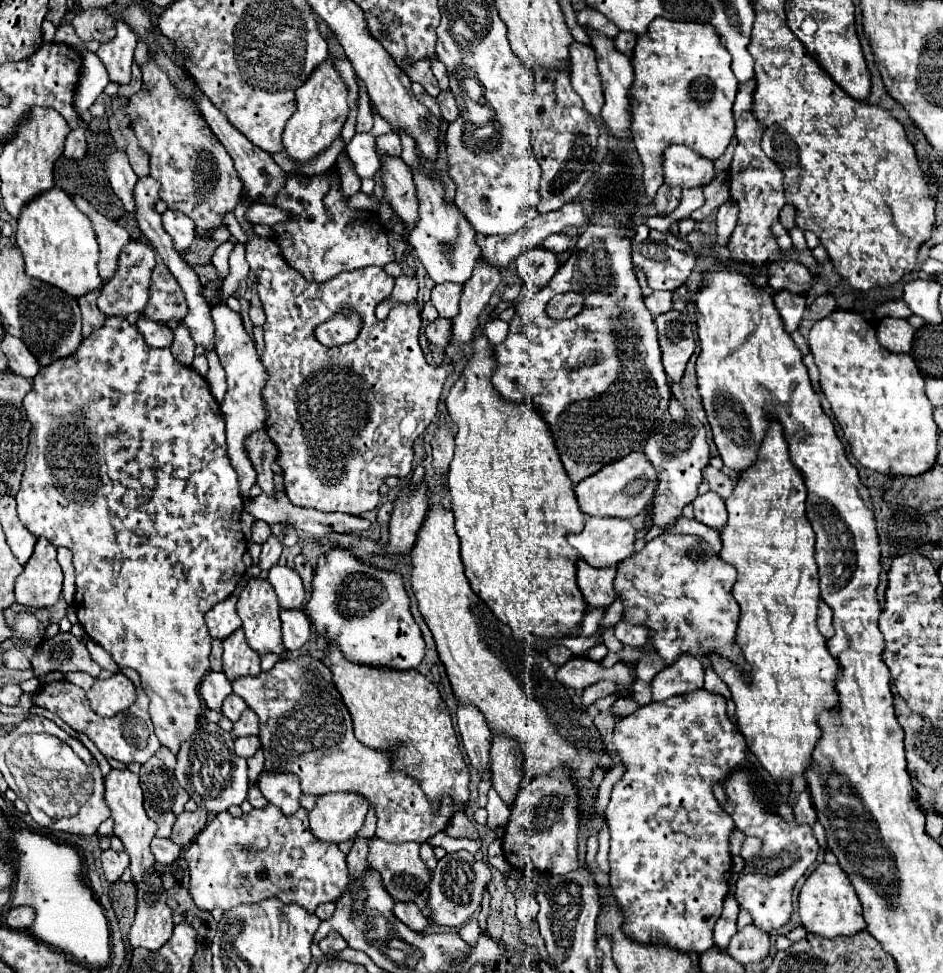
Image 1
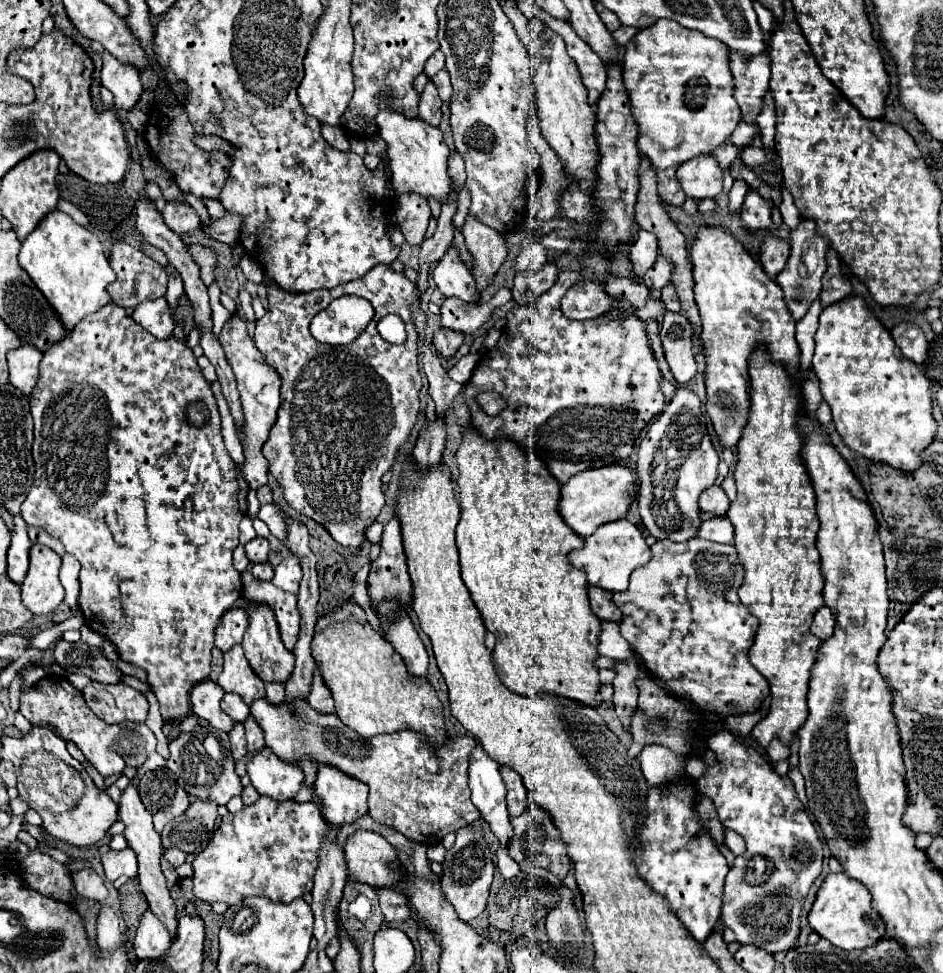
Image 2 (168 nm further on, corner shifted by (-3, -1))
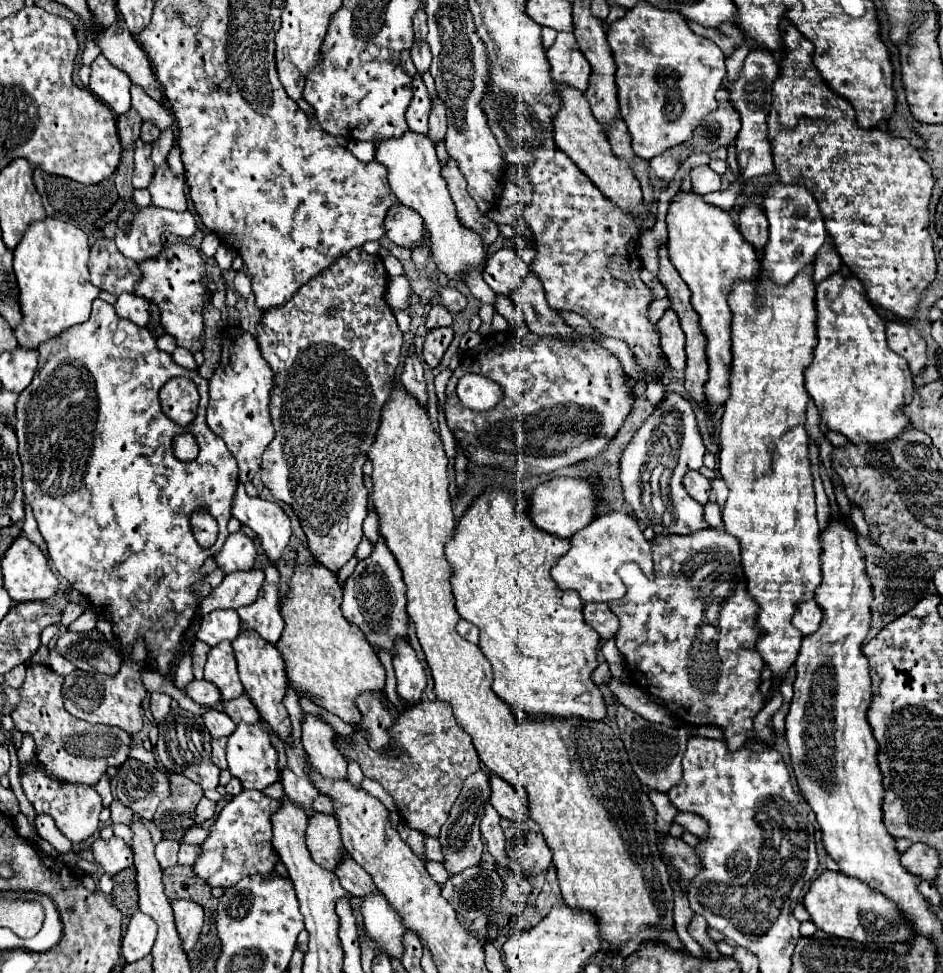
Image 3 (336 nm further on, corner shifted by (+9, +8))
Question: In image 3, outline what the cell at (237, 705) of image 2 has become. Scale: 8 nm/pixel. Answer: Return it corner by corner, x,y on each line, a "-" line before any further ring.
192,681
188,683
188,689
184,689
184,693
196,701
196,703
202,703
202,705
214,705
218,703
222,697
220,697
220,691
214,687
214,683
208,683
208,681

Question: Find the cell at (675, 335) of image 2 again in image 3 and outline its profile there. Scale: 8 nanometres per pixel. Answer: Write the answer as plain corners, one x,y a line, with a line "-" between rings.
668,309
664,313
664,317
656,323
656,329
660,333
660,343
662,343
662,349
666,353
670,367
678,373
684,371
684,367
686,367
686,351
684,351
686,335
680,327
678,315
672,309

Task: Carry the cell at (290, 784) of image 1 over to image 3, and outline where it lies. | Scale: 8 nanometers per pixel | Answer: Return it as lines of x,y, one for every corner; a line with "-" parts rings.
238,723
236,731
228,737
228,749
226,749
226,759
230,773
240,779
244,789
258,789
262,791
264,787
272,785
278,781
278,753
270,743
270,733
262,727
262,723

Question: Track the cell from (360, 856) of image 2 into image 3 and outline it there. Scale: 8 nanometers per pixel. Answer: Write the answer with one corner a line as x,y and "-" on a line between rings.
316,813
312,819
308,819
306,843
308,843
308,853
312,855
312,861
316,865
328,871
336,869
336,863
344,853
344,845
334,815

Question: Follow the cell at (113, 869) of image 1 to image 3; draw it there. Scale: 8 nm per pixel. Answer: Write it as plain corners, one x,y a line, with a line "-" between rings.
112,837
108,841
96,839
92,843
92,853
98,867
108,875
116,875
132,865
132,849
120,837

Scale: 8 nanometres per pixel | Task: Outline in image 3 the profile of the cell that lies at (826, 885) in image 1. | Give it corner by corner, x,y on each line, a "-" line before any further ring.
824,871
810,887
804,897
804,905
812,917
812,923
828,935
852,939
858,943
904,943
912,945
916,939
916,929
912,921
898,909
896,903
876,893
864,881
846,877
844,873

